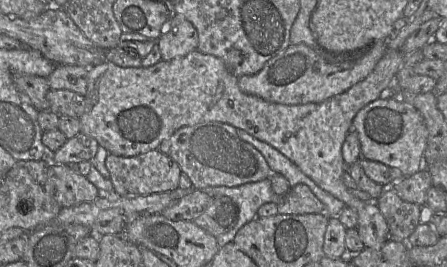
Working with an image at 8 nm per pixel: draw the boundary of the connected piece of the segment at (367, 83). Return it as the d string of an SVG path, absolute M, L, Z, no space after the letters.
M422 16L410 17L410 22L398 33L392 33L384 40L386 51L364 80L347 91L320 103L284 105L267 102L257 96L246 94L238 86L238 77L227 69L221 59L203 54L197 49L183 57L169 61L161 60L150 67L120 67L104 60L89 68L85 112L79 118L80 130L81 133L94 138L109 154L133 157L158 149L165 139L182 127L208 122L229 124L271 145L291 160L320 188L341 200L347 207L354 209L358 214L357 230L365 247L380 248L389 240L388 224L376 203L360 200L351 194L344 184L342 176L349 166L343 160L342 145L347 134L352 130L352 121L359 110L380 97L386 97L386 93L387 96L393 96L396 75L405 58L402 46L406 39L420 27L420 23L422 23Z

